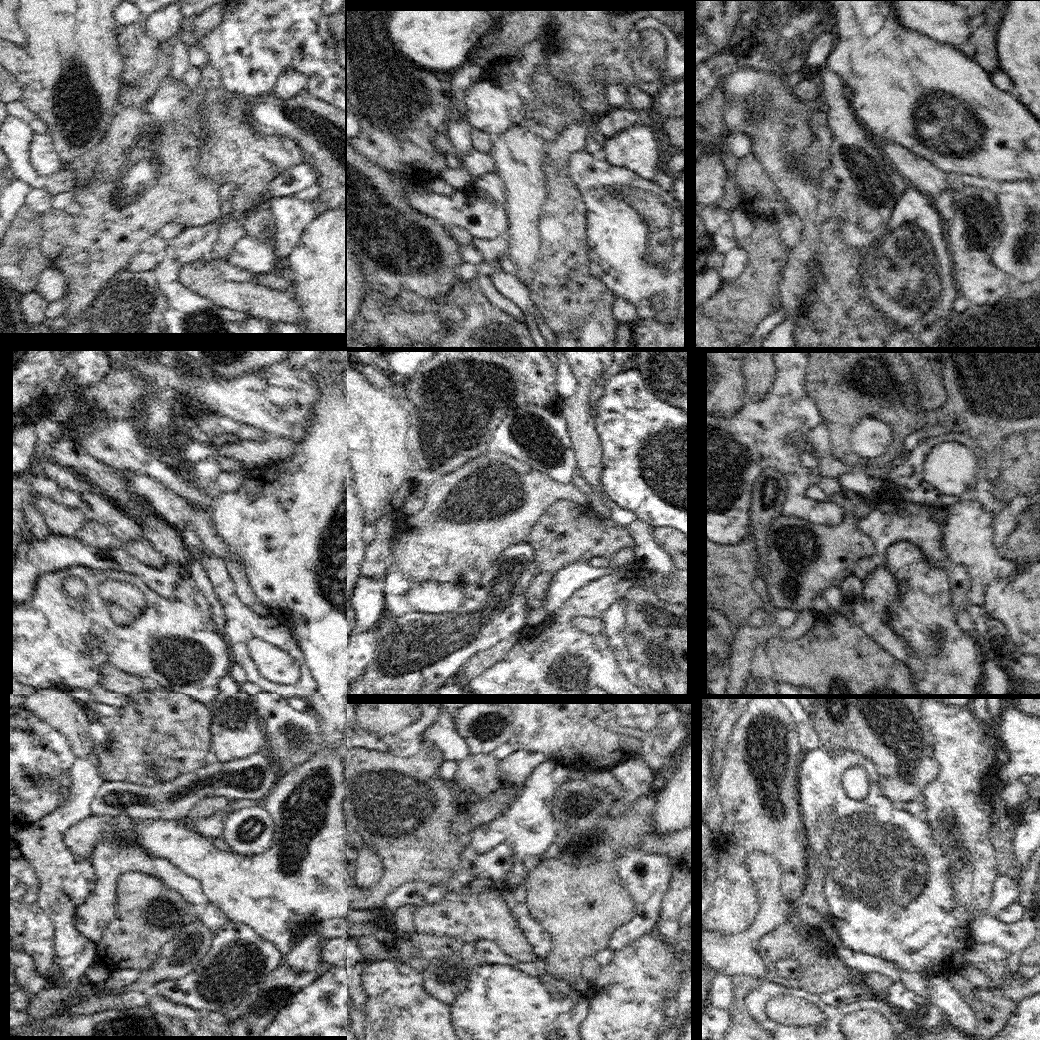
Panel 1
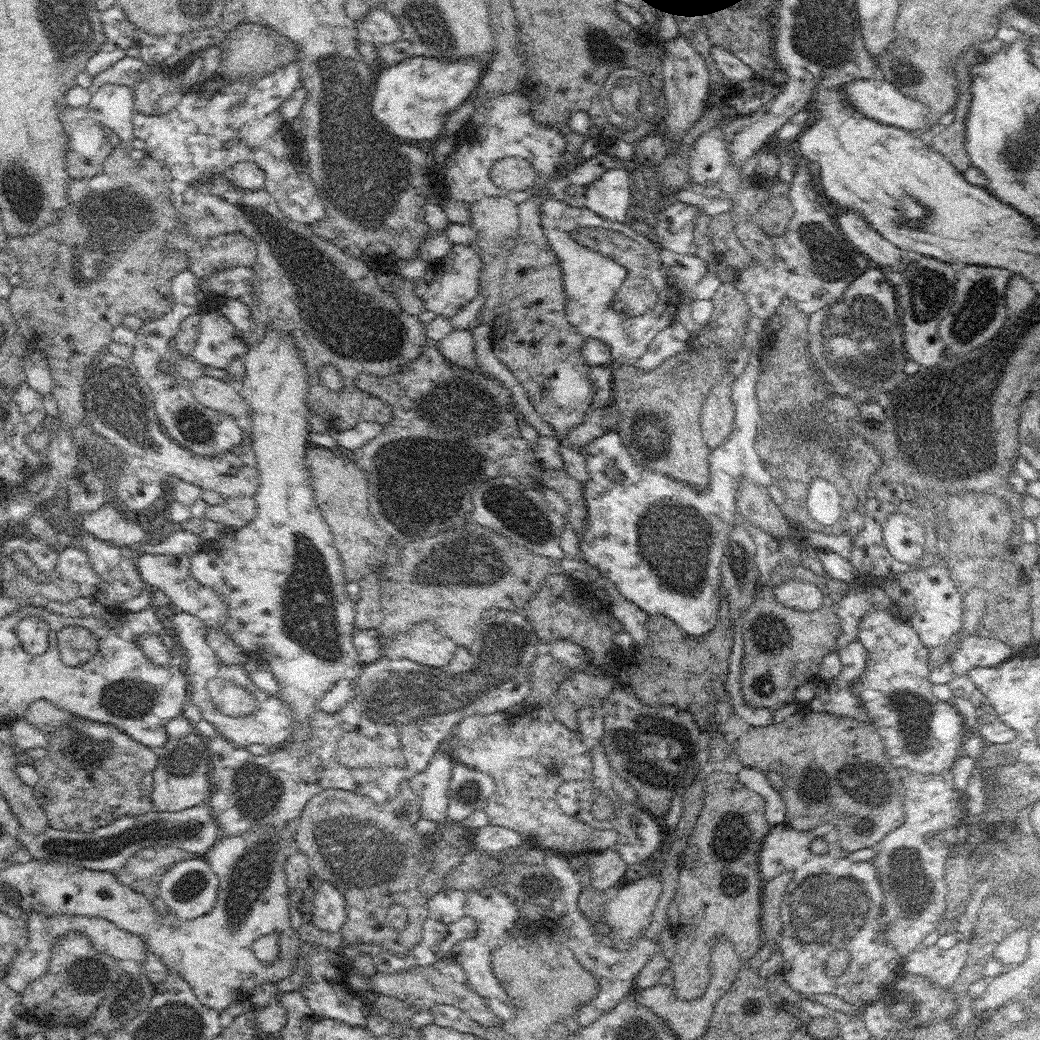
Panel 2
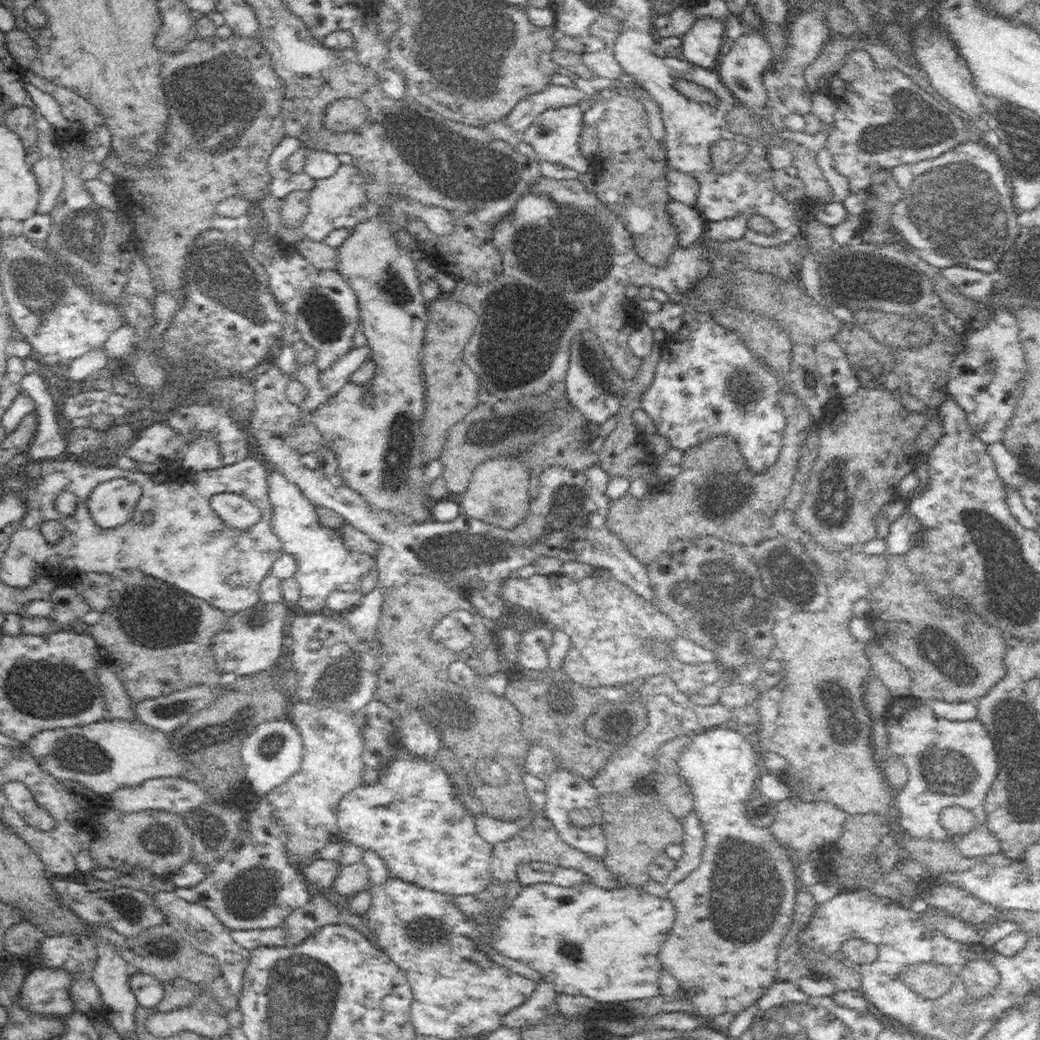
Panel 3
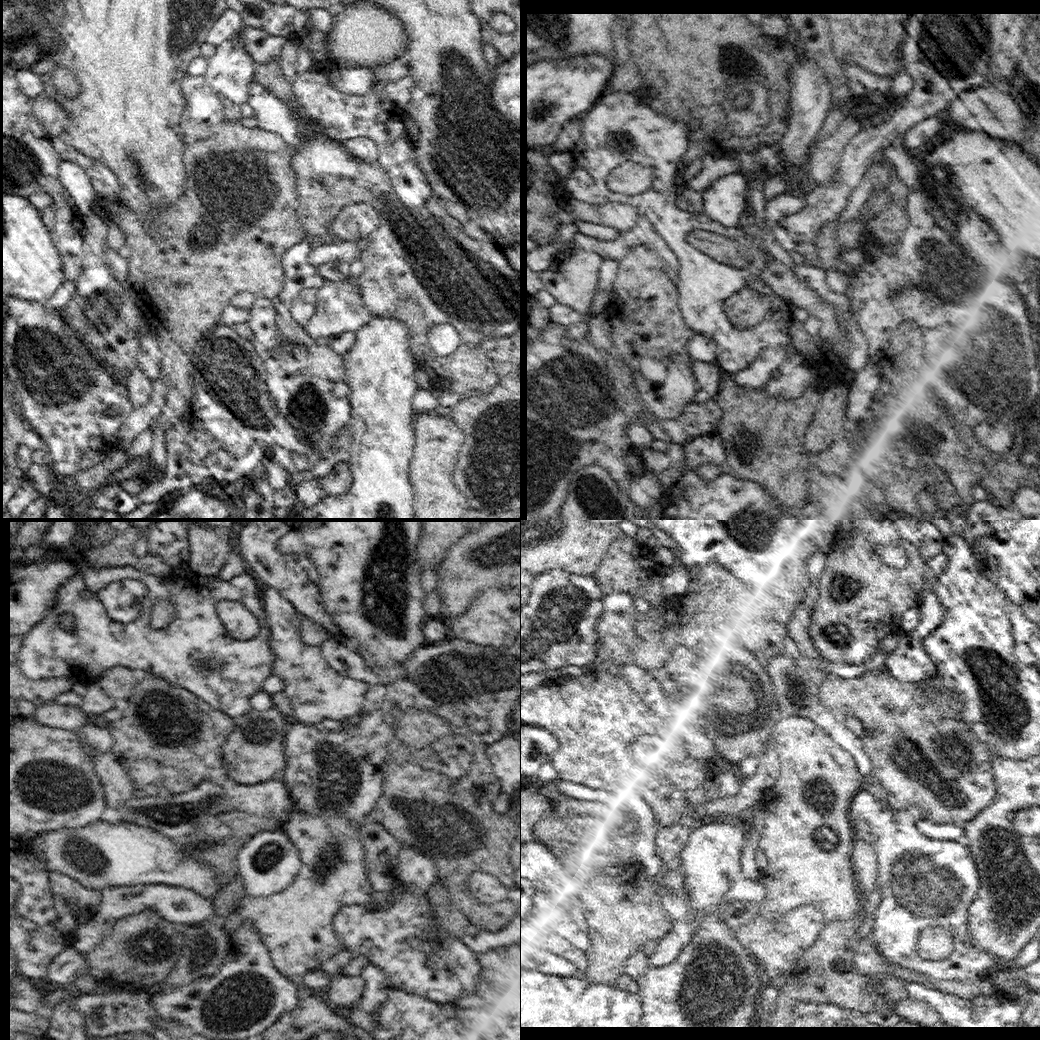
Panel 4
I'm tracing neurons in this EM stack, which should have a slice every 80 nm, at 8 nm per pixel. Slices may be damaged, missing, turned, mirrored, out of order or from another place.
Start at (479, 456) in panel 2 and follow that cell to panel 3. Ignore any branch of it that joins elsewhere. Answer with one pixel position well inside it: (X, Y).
(566, 262)

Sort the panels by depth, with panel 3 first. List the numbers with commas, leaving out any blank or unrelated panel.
3, 4, 2, 1

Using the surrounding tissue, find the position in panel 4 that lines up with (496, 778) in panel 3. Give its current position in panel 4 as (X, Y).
(491, 894)

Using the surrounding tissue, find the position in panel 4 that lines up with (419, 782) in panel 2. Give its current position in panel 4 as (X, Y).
(492, 758)

